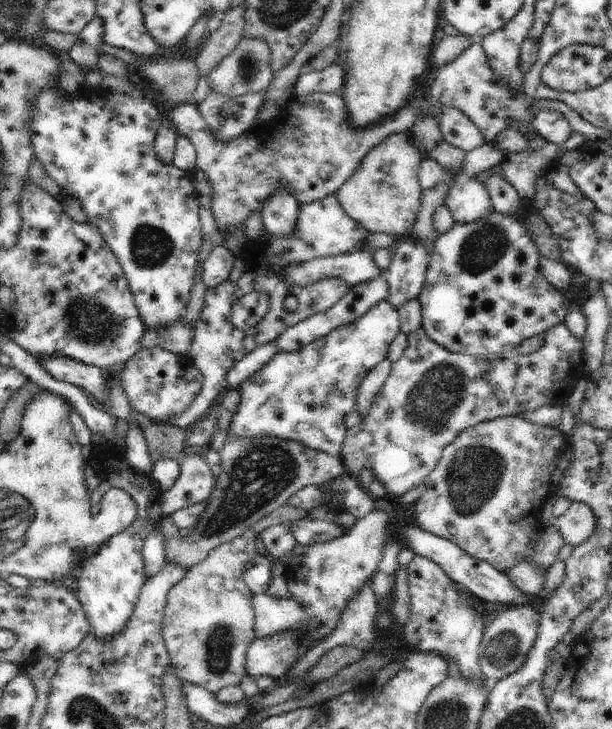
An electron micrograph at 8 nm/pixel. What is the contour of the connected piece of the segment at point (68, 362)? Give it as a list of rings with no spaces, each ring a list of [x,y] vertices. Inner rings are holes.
[[[52,354],[52,358],[39,358],[38,360],[54,379],[69,382],[82,388],[89,396],[94,396],[100,404],[104,404],[108,401],[110,387],[107,387],[106,376],[104,376],[98,368],[84,363],[78,363],[62,354]]]

